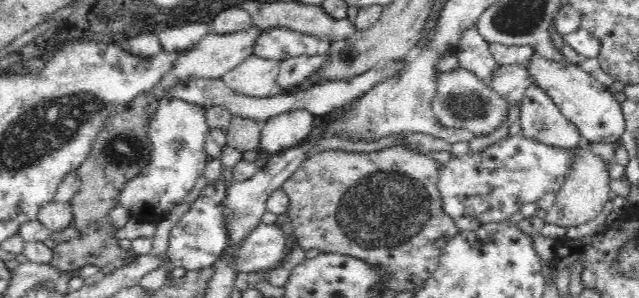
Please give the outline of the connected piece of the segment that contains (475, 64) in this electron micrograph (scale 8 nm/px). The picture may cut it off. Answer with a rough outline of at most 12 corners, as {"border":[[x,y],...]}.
{"border":[[477,26],[463,31],[454,53],[460,68],[489,83],[500,66]]}

